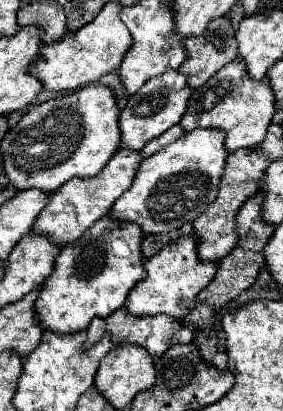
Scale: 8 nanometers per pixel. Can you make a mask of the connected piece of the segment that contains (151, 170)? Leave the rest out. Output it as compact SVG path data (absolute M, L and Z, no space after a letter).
M194 129L184 133L178 141L140 163L132 187L118 197L108 217L112 221L136 223L142 235L166 233L194 221L216 199L226 157L224 133L220 129Z

